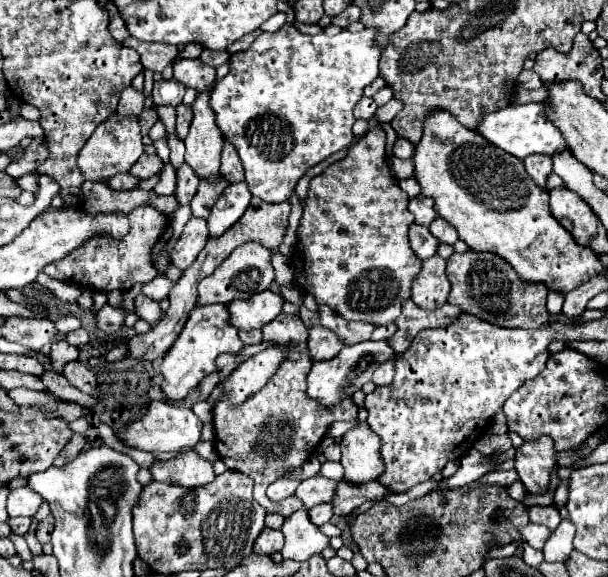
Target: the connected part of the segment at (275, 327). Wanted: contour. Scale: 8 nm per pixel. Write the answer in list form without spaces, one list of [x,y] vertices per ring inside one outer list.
[[[282,313],[280,319],[274,319],[272,323],[268,323],[268,327],[262,327],[262,333],[264,339],[274,339],[276,343],[296,343],[296,351],[288,355],[288,363],[284,363],[284,367],[276,371],[270,383],[264,385],[264,391],[248,399],[248,403],[242,403],[240,407],[228,407],[228,403],[216,403],[214,445],[218,457],[224,461],[228,469],[240,471],[256,481],[254,499],[268,513],[282,513],[286,517],[290,515],[290,511],[296,509],[296,505],[286,505],[284,511],[284,503],[276,503],[266,497],[266,487],[272,481],[284,477],[288,471],[304,465],[304,461],[312,455],[312,451],[328,433],[330,425],[334,421],[354,421],[358,409],[350,397],[336,407],[326,409],[326,407],[316,407],[316,403],[312,403],[312,399],[304,395],[306,375],[308,375],[308,367],[312,367],[312,357],[306,345],[308,331],[300,321],[300,317]]]

